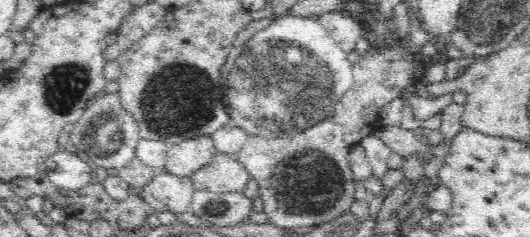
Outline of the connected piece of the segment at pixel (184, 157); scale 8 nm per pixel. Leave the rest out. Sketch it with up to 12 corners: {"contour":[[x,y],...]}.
{"contour":[[211,137],[170,146],[164,170],[190,176],[217,154]]}

